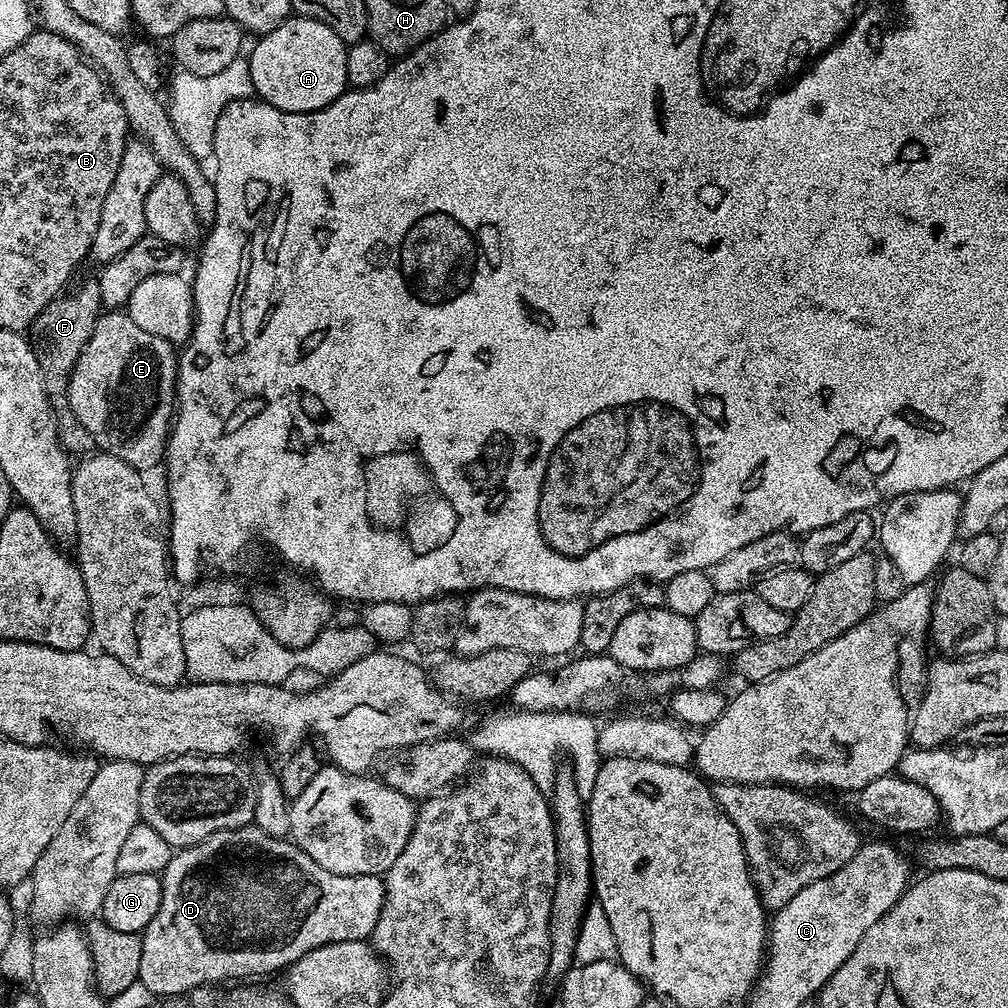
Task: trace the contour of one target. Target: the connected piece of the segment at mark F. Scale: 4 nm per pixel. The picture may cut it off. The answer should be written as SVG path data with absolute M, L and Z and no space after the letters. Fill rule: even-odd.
M92 278L85 284L74 288L50 301L42 310L42 314L38 314L38 318L32 323L30 329L30 343L38 358L38 366L42 370L42 382L48 395L48 401L51 402L52 410L56 414L56 426L60 430L60 444L64 447L65 452L80 458L91 453L97 447L97 443L78 422L72 409L68 407L68 387L74 366L86 342L90 342L90 334L94 334L96 321L102 315L102 305L99 279Z

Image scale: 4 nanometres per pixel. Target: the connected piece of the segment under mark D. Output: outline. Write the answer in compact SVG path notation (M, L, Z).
M257 826L233 828L227 832L215 832L210 838L196 844L193 848L181 848L172 857L172 861L164 867L162 879L162 902L158 906L158 914L146 926L140 936L142 942L142 966L138 983L146 986L153 997L180 996L191 994L197 990L207 989L207 984L220 984L223 980L240 980L243 976L264 976L267 972L287 970L297 964L303 956L334 942L350 942L351 940L367 941L372 935L374 926L382 914L384 905L384 882L378 876L339 876L330 874L330 870L322 870L314 858L307 856L303 850L287 839L276 839L268 836Z

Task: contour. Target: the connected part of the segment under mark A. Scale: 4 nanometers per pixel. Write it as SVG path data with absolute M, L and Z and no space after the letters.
M291 15L274 30L255 41L252 56L247 57L255 95L283 112L317 112L334 102L349 87L346 74L348 50L342 38L330 26L309 16Z

